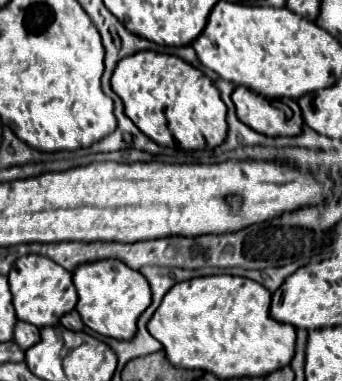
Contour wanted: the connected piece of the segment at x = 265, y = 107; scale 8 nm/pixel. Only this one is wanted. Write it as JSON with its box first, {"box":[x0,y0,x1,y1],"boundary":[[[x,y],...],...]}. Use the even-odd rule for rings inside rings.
{"box":[232,87,304,137],"boundary":[[[236,87],[232,99],[240,121],[268,137],[294,137],[304,125],[296,101],[260,97],[244,87]]]}

